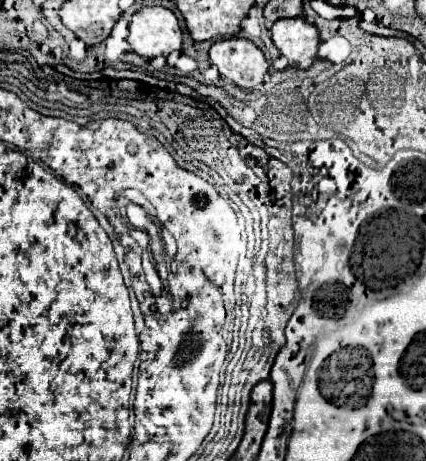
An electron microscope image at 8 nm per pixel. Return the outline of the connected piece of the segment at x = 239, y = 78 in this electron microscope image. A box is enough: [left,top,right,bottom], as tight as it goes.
[211,37,269,89]

